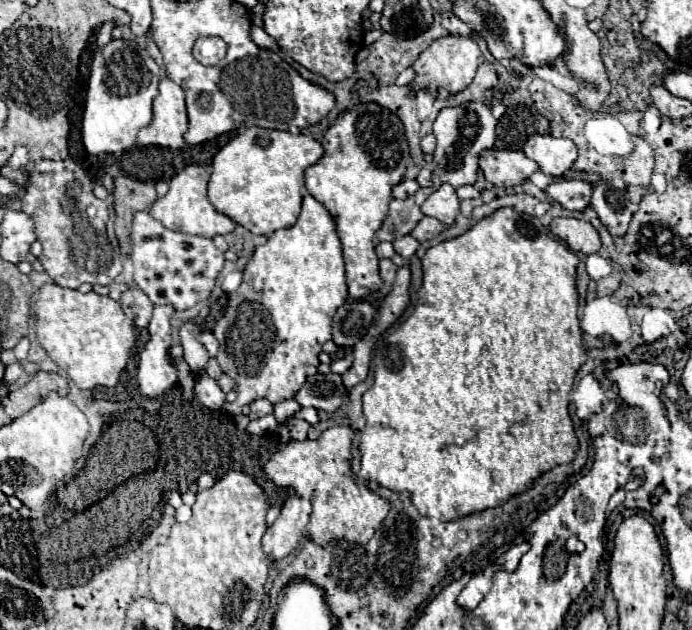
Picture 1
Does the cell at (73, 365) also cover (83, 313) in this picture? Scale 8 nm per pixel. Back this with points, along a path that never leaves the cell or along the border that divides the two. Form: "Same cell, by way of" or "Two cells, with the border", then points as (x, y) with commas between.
Same cell, by way of (75, 344)

